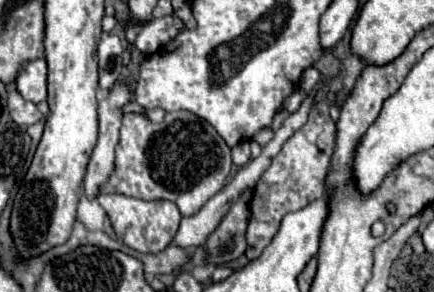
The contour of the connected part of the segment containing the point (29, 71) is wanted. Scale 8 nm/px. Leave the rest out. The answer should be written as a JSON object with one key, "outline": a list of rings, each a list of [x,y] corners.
{"outline":[[[38,58],[28,62],[16,78],[16,88],[24,100],[30,100],[34,104],[46,100],[46,60]]]}

